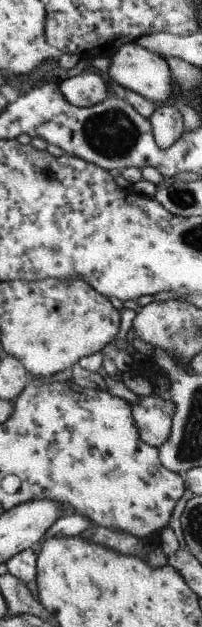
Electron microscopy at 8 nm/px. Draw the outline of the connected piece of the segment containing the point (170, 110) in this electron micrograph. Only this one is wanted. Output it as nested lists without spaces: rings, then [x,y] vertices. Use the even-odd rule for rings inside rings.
[[[161,103],[152,112],[149,121],[160,150],[168,150],[184,132],[184,118],[176,103]]]

